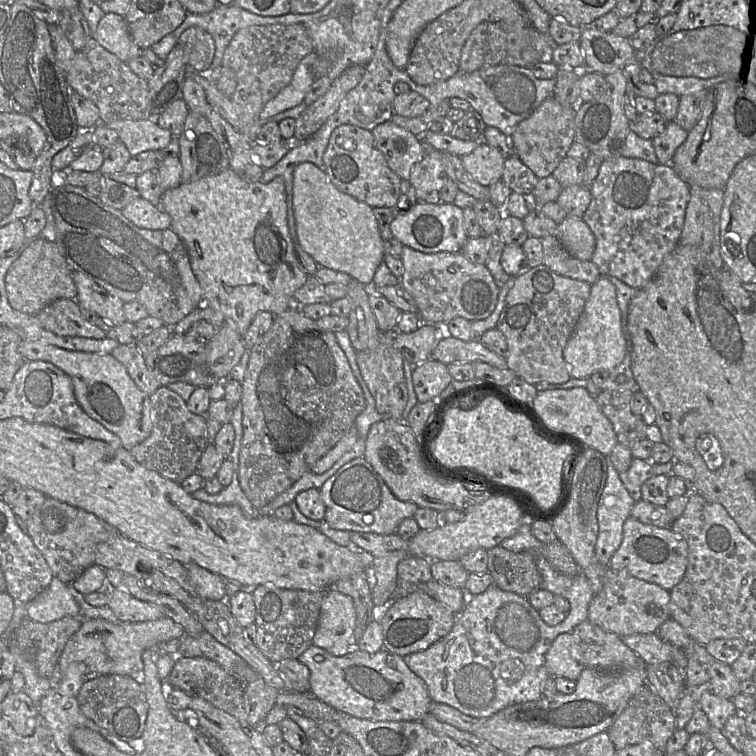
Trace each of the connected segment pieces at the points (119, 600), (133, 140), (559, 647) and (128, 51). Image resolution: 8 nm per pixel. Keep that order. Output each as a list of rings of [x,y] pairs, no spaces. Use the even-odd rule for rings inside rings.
[[[110,587],[107,606],[121,622],[146,622],[163,616],[157,606],[137,599],[126,591]]]
[[[154,118],[143,120],[114,120],[104,123],[118,133],[131,156],[145,151],[160,151],[173,140],[169,130],[160,127]]]
[[[571,632],[559,634],[546,653],[546,667],[552,677],[576,681],[585,668],[579,638]]]
[[[115,13],[104,14],[98,24],[95,39],[126,64],[143,51],[131,38],[125,18]]]

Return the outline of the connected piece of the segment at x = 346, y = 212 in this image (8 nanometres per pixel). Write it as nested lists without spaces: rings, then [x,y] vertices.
[[[303,162],[294,169],[293,211],[299,245],[313,258],[317,266],[343,272],[365,287],[372,286],[373,276],[385,255],[372,207],[340,191],[323,169],[311,162]]]

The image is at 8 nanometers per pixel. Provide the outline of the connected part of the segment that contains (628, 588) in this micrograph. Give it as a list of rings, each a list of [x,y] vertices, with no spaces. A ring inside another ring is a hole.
[[[608,569],[602,590],[595,594],[589,604],[588,620],[601,629],[619,637],[633,634],[656,633],[669,615],[670,591],[657,584],[638,579],[628,572]]]

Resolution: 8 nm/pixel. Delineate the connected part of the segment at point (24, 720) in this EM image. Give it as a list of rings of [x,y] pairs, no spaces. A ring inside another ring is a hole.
[[[9,692],[2,702],[2,716],[21,736],[30,736],[35,729],[35,718],[39,710],[24,692]]]

